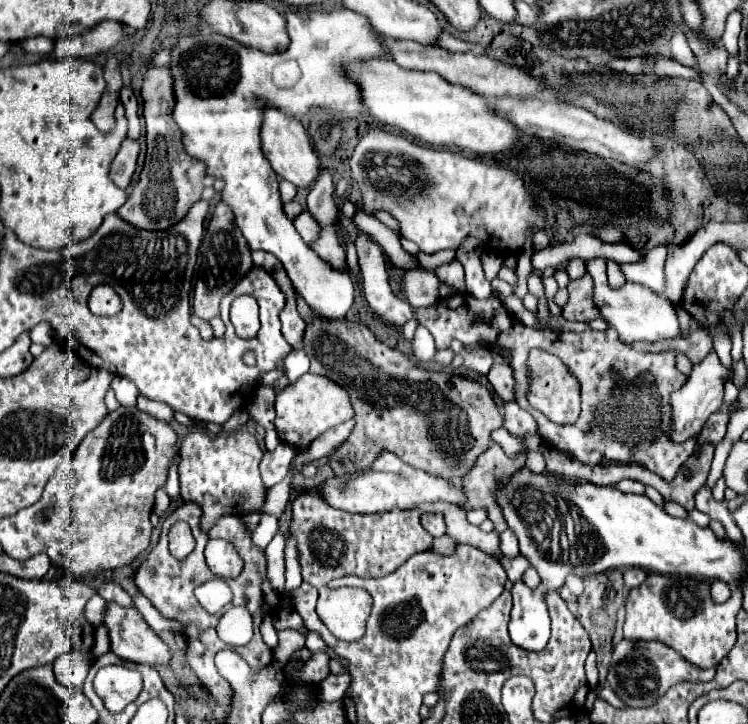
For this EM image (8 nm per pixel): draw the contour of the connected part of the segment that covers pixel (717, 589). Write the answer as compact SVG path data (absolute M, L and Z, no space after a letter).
M714 580L712 582L712 600L726 602L730 598L730 594L732 594L732 590L724 580Z

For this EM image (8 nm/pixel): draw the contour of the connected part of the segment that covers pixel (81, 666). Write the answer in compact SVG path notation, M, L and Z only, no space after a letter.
M80 650L66 652L64 656L60 656L54 662L56 678L70 688L82 686L86 674L88 674L88 668L90 668L90 660L92 660L92 656L88 652L80 652Z

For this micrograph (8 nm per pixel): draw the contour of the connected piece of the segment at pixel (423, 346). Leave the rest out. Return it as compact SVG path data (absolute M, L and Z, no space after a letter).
M418 326L416 330L416 336L412 340L412 350L414 350L414 356L418 362L430 362L434 360L434 354L436 354L436 342L432 338L432 334L424 328L424 326Z

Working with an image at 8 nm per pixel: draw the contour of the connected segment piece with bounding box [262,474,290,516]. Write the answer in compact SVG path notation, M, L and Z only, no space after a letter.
M290 474L286 476L286 480L282 480L280 484L272 486L268 490L266 504L264 504L262 512L272 512L272 514L280 516L282 510L284 510L284 506L288 504L288 496L290 496Z

